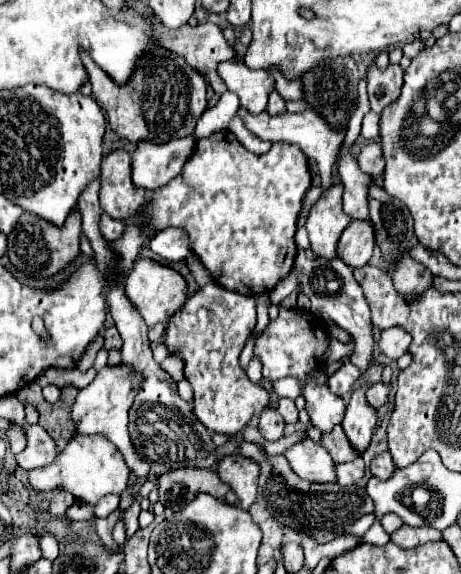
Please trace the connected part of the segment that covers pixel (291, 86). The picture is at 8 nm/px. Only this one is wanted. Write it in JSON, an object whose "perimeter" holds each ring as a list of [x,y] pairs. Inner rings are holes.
{"perimeter":[[[268,69],[268,73],[274,77],[276,91],[280,93],[280,97],[284,101],[306,101],[304,93],[302,93],[302,77],[286,81],[286,77],[282,77],[282,73],[278,73],[278,69]]]}

